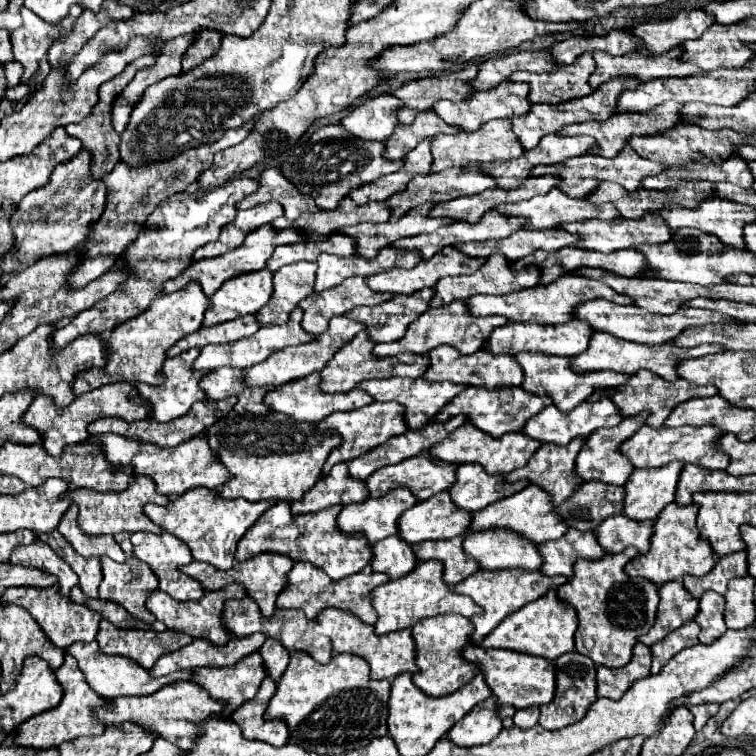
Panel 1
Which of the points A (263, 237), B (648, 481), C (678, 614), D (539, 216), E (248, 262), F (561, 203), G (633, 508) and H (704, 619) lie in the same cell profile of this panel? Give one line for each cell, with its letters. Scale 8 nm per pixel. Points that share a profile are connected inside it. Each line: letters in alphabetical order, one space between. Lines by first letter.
A E
B G
C
D F
H

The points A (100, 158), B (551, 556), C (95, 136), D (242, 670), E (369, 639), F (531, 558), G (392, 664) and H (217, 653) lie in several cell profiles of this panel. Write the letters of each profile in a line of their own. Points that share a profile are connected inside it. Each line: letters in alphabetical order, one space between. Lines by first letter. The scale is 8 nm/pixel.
A C
B
D
E G
F
H

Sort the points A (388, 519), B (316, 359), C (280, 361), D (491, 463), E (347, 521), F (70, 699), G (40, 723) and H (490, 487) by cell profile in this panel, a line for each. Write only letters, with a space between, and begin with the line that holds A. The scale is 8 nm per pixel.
A E
B C
D
F G
H

